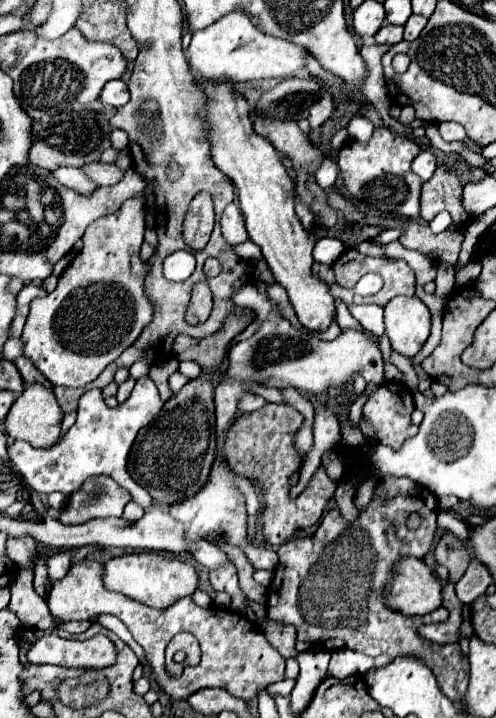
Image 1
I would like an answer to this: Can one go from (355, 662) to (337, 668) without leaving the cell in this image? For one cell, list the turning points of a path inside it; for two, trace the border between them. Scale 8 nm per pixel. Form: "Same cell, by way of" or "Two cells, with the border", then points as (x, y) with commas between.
Same cell, by way of (346, 665)

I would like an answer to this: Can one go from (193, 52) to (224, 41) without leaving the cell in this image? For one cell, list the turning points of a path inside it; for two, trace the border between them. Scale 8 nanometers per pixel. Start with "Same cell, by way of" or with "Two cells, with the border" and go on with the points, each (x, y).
Same cell, by way of (209, 50)

